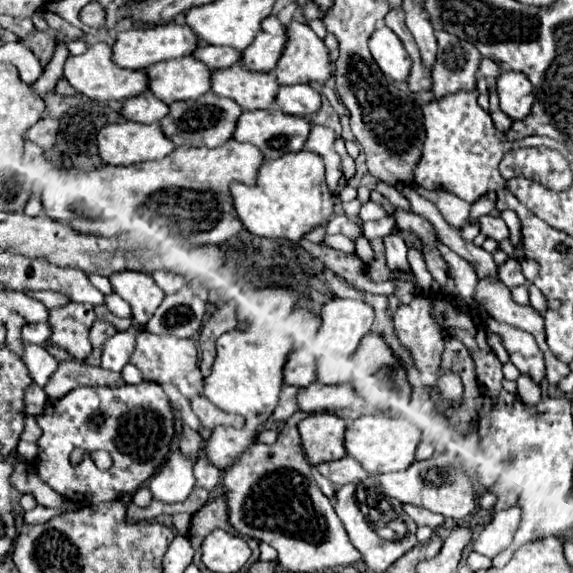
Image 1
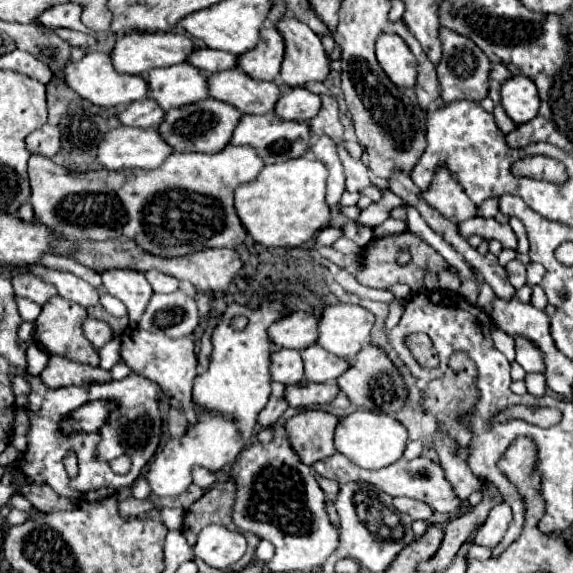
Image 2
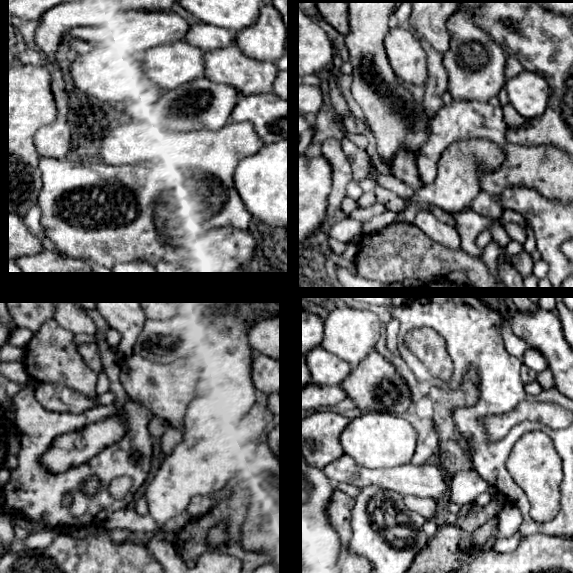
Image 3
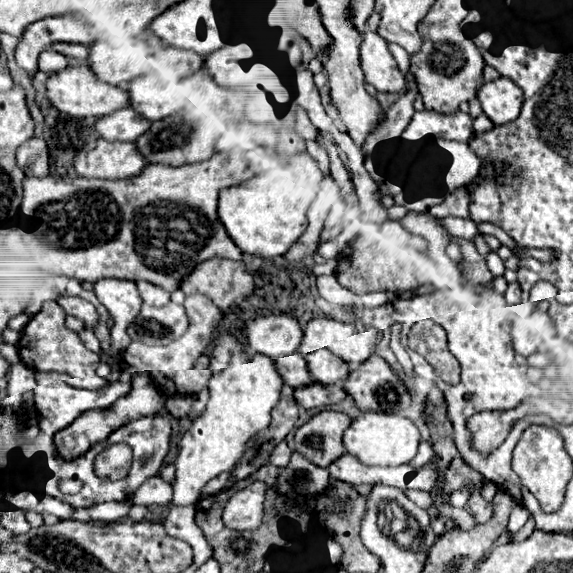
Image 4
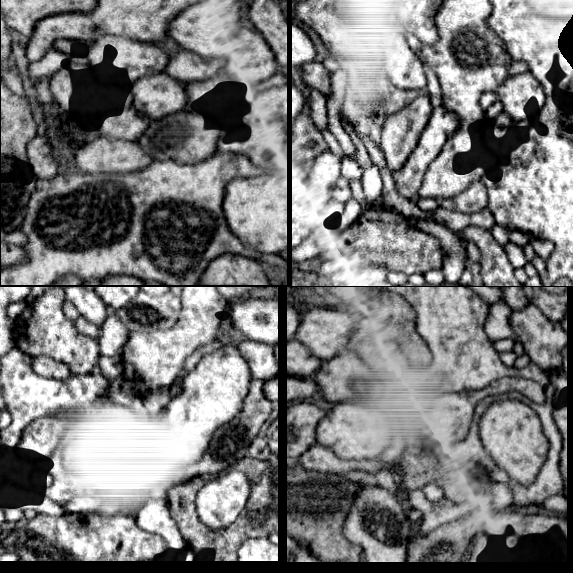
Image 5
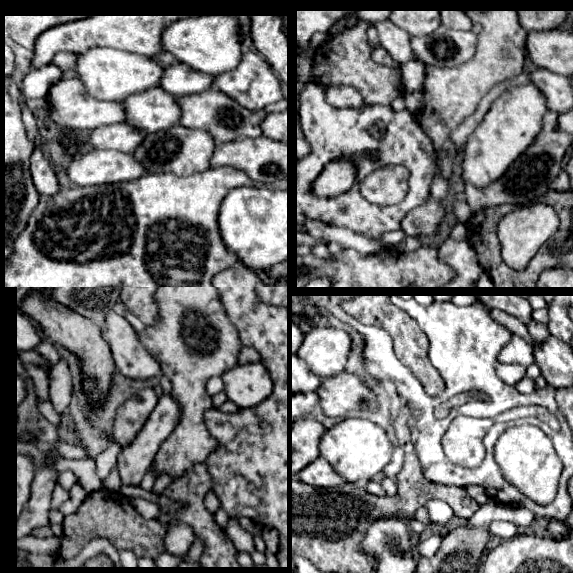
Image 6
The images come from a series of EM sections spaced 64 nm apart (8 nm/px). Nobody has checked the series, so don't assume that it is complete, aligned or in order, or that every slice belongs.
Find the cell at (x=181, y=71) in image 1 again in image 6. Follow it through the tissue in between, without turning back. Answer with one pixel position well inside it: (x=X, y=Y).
(x=152, y=111)

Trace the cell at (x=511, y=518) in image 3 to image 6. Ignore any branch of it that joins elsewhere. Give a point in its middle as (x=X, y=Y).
(x=507, y=530)

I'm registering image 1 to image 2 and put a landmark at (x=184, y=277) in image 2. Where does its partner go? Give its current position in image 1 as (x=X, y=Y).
(x=192, y=277)

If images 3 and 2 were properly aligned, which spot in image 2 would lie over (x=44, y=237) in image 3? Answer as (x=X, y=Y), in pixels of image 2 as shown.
(x=32, y=243)

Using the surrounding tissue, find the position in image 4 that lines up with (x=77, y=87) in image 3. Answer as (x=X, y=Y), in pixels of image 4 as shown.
(x=59, y=101)

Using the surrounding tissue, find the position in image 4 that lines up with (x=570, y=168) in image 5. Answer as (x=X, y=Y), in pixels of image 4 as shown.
(x=549, y=174)

